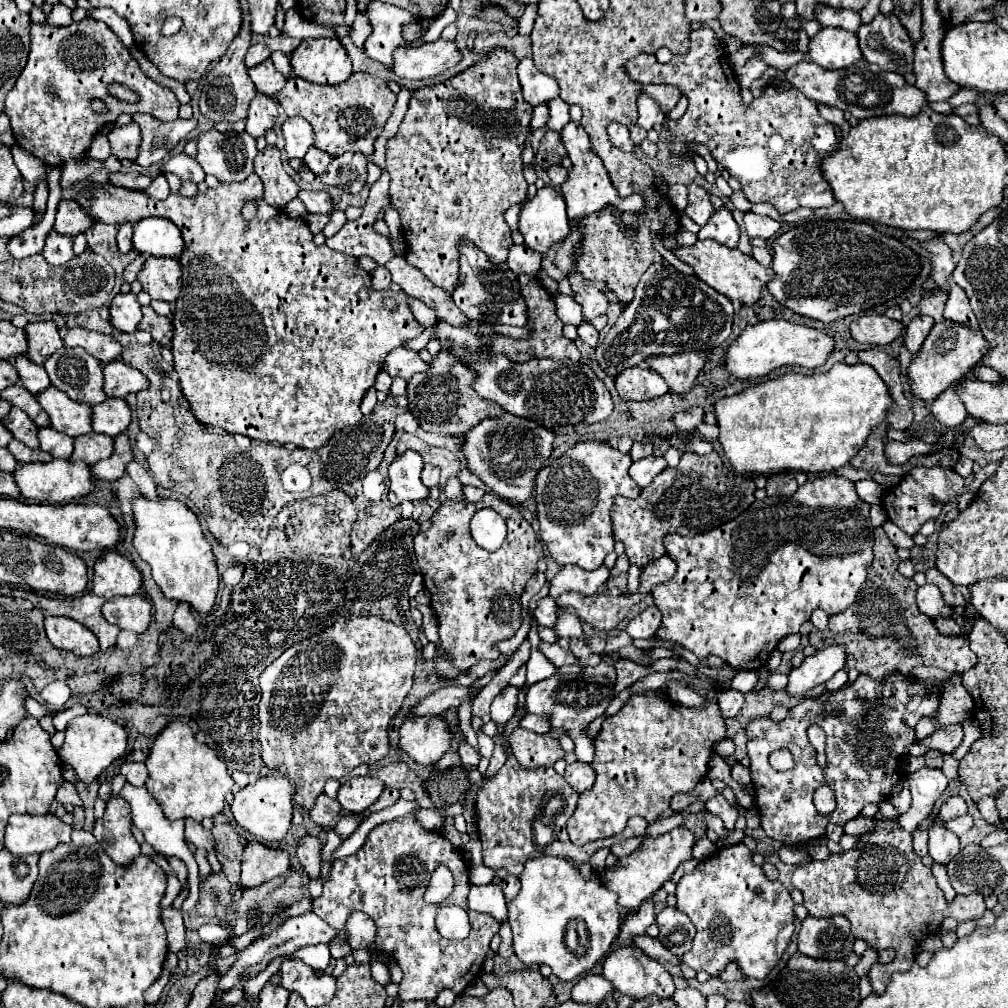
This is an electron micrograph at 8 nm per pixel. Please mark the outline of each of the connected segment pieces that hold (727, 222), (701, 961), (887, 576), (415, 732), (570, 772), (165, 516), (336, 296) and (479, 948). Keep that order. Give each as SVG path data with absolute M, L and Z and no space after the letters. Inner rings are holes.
M720 208L706 226L698 232L698 240L716 240L728 248L736 248L740 240L740 228L736 220L732 218L732 212L728 208Z
M744 844L720 848L690 874L684 874L676 886L676 908L688 914L698 930L692 950L682 960L710 976L720 976L730 962L736 962L744 976L766 978L794 934L794 902L780 882L770 882L762 866L752 862L752 852Z
M876 528L874 536L874 560L868 566L868 578L856 596L856 604L830 616L826 630L814 628L810 632L810 644L816 650L824 650L830 644L844 644L848 652L848 664L844 670L856 668L876 680L888 678L888 674L898 670L904 676L918 678L928 684L928 688L942 688L952 672L966 672L972 668L972 664L976 664L976 654L970 652L966 636L942 636L934 626L934 618L928 618L918 610L918 584L898 572L900 558L896 546L882 528Z
M440 716L412 718L400 726L400 748L422 766L436 764L450 750L450 732Z
M578 760L574 764L568 764L566 766L566 772L564 772L564 780L568 780L568 784L578 792L582 794L584 790L592 788L594 784L594 772L592 772L592 766L590 764L580 764Z
M136 498L132 502L136 518L134 548L142 560L152 566L152 576L168 600L186 602L198 614L206 616L216 604L218 592L218 568L212 548L200 530L200 522L194 512L178 500L146 500Z
M252 174L244 182L218 184L216 188L208 188L206 194L196 194L192 198L170 194L166 200L154 200L144 191L94 184L92 190L80 192L74 200L102 224L136 224L148 216L162 216L170 218L182 230L186 244L180 256L184 282L175 312L183 310L183 315L181 320L174 320L173 313L172 324L176 328L172 352L174 370L178 372L182 394L190 404L192 416L200 424L230 434L316 450L326 446L340 428L362 420L360 402L374 386L386 354L420 336L424 326L412 316L405 292L372 290L370 274L358 268L352 256L330 250L328 246L316 246L308 224L288 218L280 208L272 208L264 200L262 188L260 178ZM248 200L254 200L258 206L252 220L242 218L242 208ZM360 288L368 288L368 300L358 298ZM385 298L398 300L398 312L388 312L384 308Z
M416 812L382 822L374 826L364 842L364 846L346 858L334 860L330 876L324 882L324 890L312 902L312 910L336 930L342 930L350 912L362 910L378 926L376 944L382 952L396 958L404 972L400 982L400 1000L428 1000L434 1002L438 992L444 988L460 996L466 986L478 978L482 970L488 944L494 934L498 934L500 922L492 916L468 910L466 896L470 892L468 866L458 850L436 830L426 830L414 816ZM438 864L446 864L454 874L454 892L442 904L426 904L424 892L430 876ZM440 906L460 906L468 910L470 916L470 936L466 940L446 940L438 934L434 918Z

